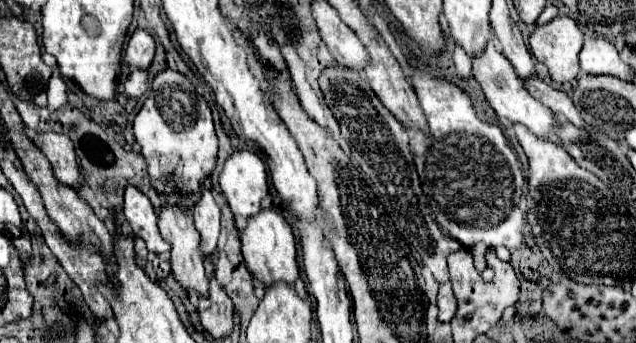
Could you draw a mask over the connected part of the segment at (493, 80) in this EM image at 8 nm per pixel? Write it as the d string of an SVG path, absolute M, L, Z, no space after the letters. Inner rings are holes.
M489 41L485 45L485 49L477 57L471 57L471 63L473 63L473 77L481 85L481 91L485 95L485 99L495 109L499 119L503 117L503 121L521 123L527 129L531 129L531 133L535 133L537 137L553 139L557 143L557 137L551 131L551 127L555 125L553 111L545 109L545 105L541 105L541 101L537 101L535 97L529 95L529 91L525 89L523 81L517 77L513 65L509 65L509 59L493 45L493 41Z

